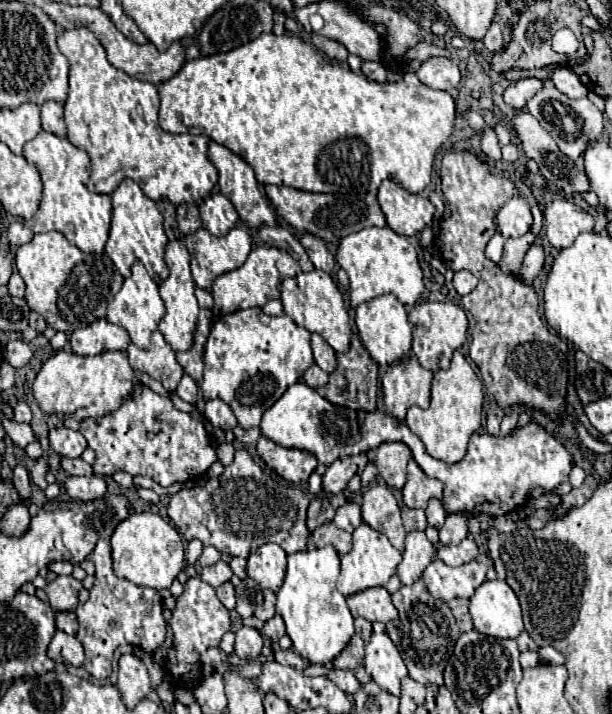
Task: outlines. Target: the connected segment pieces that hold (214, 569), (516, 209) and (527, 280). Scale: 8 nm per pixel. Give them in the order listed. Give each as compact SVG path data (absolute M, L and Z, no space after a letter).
M220 560L220 562L216 562L216 564L208 566L208 568L202 568L200 578L206 584L210 584L212 588L218 588L220 584L224 584L224 582L228 582L232 578L232 570L230 570L230 566L226 562Z
M510 198L498 210L496 222L498 222L498 230L506 238L516 238L526 234L532 226L532 214L528 202L524 198Z
M532 244L532 248L528 250L528 254L524 258L524 264L522 264L522 270L520 270L520 280L524 284L532 286L536 276L542 270L542 264L544 264L544 250L538 244Z

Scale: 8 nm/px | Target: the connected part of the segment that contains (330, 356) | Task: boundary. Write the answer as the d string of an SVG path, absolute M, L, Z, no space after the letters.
M312 334L312 354L314 354L316 364L324 372L336 370L336 352L332 350L332 346L320 334Z

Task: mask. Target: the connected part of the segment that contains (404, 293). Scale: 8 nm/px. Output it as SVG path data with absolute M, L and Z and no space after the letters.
M388 226L384 228L362 228L360 232L348 234L338 242L336 262L346 270L350 278L350 306L356 308L382 294L394 294L402 304L414 306L424 292L422 268L418 264L418 252L406 236L396 234Z

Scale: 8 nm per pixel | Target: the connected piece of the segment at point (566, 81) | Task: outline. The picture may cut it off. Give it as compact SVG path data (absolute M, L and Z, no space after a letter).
M558 66L552 74L552 82L556 84L556 88L566 94L568 98L582 98L588 94L588 90L584 88L584 84L580 82L578 74L568 68L568 66Z

